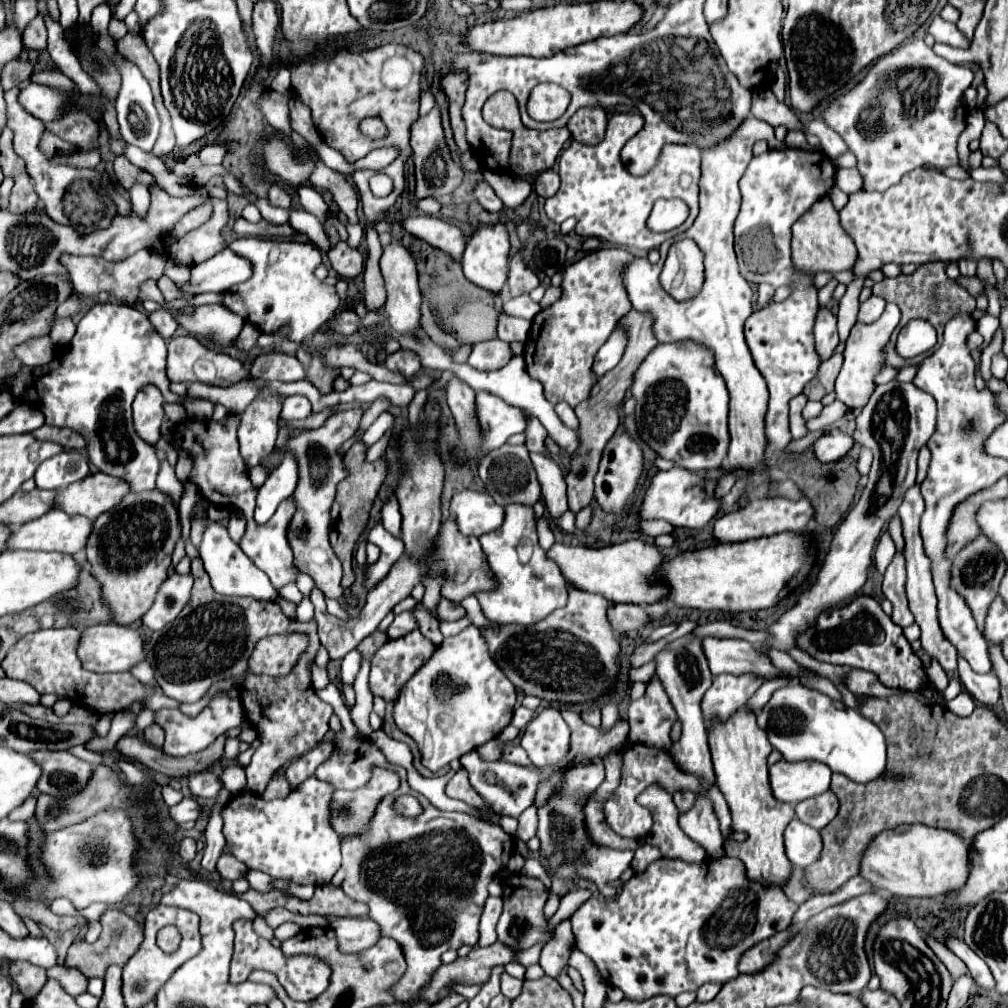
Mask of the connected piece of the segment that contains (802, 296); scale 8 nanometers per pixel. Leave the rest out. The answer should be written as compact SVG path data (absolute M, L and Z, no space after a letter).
M800 276L798 278L798 286L794 288L794 312L792 303L788 302L790 298L786 299L786 302L783 301L781 303L769 303L764 308L760 308L755 310L750 318L746 320L746 326L744 326L744 334L746 334L746 342L748 342L748 348L750 348L750 352L752 352L752 358L754 358L754 364L756 364L756 368L760 370L760 374L764 376L764 380L766 380L766 384L768 384L768 390L770 390L770 402L768 402L768 414L766 414L766 436L768 436L768 458L770 460L776 460L776 456L790 444L790 440L792 440L792 434L790 434L790 426L788 426L788 402L794 398L794 396L798 396L798 394L802 394L802 388L816 376L816 372L818 372L818 366L820 366L820 360L818 360L818 354L816 354L816 350L814 350L814 336L812 336L812 328L814 328L814 320L816 320L816 314L818 314L818 298L816 298L816 288L812 288L812 278L804 278L804 276Z

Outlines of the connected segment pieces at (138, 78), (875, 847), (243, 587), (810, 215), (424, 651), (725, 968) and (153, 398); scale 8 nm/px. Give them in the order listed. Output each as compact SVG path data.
M122 60L118 62L120 72L122 72L122 88L118 92L118 100L116 100L116 112L118 112L118 124L120 124L120 134L128 144L134 144L142 150L152 150L154 142L158 138L160 132L160 116L152 104L152 92L150 86L146 82L146 78L140 74L140 70L128 62Z
M924 824L898 826L878 834L864 854L860 876L894 896L936 898L956 892L970 874L970 846L954 832Z
M210 524L204 532L202 544L200 544L200 556L204 560L204 570L210 576L210 584L218 594L228 596L252 596L258 600L276 600L278 592L270 584L268 576L252 564L252 560L240 550L240 546L230 538L228 530L220 524Z
M824 196L818 202L814 202L812 208L804 212L792 226L792 266L800 274L816 276L820 272L850 270L854 262L856 262L856 246L842 230L838 210L834 208L832 200Z
M412 630L412 634L406 634L398 640L388 640L372 658L372 670L370 670L370 690L376 696L382 696L386 702L394 702L402 686L412 678L412 674L430 658L430 654L436 650L436 646L426 640L420 630Z
M660 858L650 864L646 872L634 874L616 900L600 902L590 898L572 914L570 920L576 946L594 960L604 982L618 986L630 1000L644 1000L658 994L674 998L680 992L698 990L706 982L724 984L736 978L736 966L742 952L760 940L786 930L796 910L798 904L788 900L776 886L764 888L748 880L744 864L738 858L706 858L702 864Z
M144 386L134 400L134 428L148 444L160 438L160 424L164 420L164 396L156 386Z

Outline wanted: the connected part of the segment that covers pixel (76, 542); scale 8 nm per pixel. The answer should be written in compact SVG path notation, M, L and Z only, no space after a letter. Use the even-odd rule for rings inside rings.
M50 510L48 514L22 524L16 528L8 540L10 550L44 550L44 552L66 552L66 554L78 554L84 550L90 534L92 534L94 522L84 516L70 516L64 514L64 510Z

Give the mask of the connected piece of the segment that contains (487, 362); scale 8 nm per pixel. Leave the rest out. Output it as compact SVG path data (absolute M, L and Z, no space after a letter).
M498 338L490 342L480 342L472 346L472 354L468 356L468 364L476 370L500 370L510 360L508 342Z

